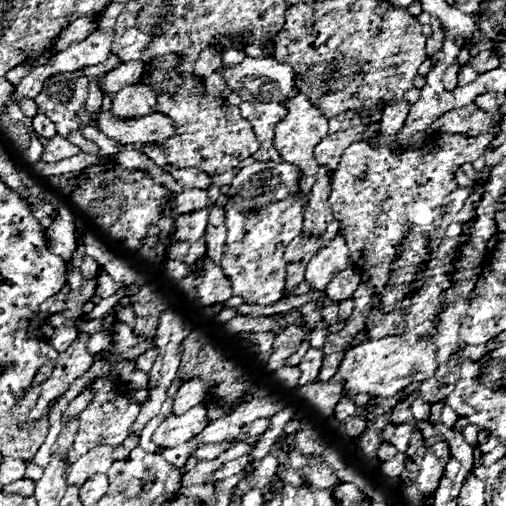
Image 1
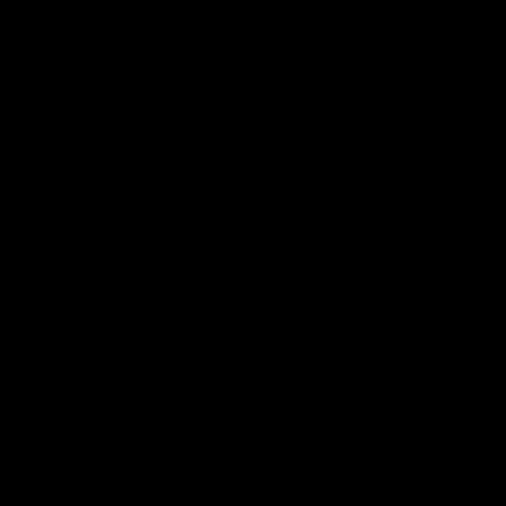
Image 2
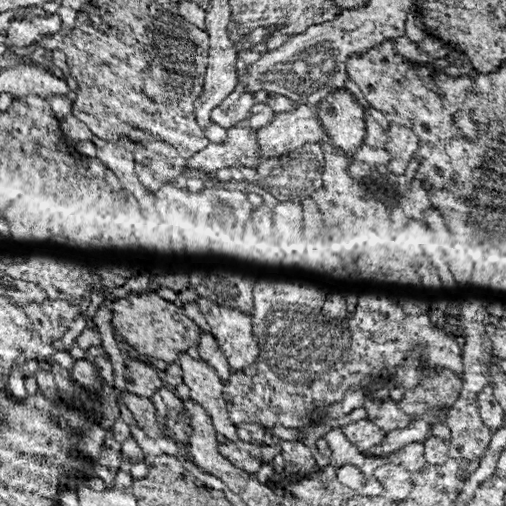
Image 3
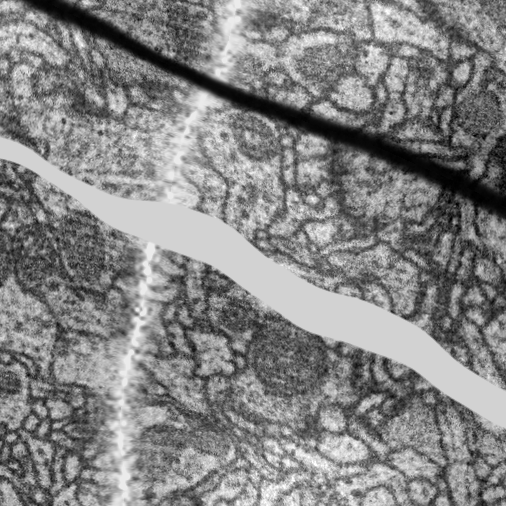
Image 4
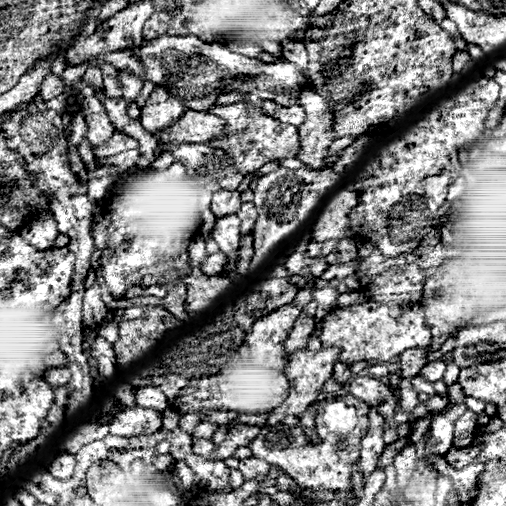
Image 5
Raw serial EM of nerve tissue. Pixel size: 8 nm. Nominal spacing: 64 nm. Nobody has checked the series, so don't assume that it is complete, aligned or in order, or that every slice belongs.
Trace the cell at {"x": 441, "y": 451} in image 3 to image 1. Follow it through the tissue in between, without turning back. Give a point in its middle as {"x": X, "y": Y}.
{"x": 94, "y": 489}

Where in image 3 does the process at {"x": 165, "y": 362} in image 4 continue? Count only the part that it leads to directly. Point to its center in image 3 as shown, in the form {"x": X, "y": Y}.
{"x": 206, "y": 387}

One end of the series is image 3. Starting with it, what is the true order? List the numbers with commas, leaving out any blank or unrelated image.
3, 5, 4, 1

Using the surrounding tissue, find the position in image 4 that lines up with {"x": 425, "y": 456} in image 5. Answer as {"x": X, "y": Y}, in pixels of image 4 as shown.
{"x": 66, "y": 486}

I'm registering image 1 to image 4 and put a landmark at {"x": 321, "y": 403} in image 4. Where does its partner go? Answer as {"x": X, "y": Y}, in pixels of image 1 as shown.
{"x": 202, "y": 379}

